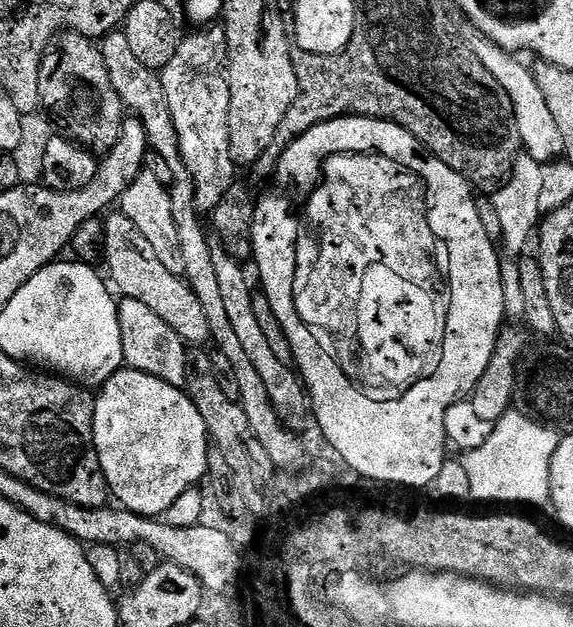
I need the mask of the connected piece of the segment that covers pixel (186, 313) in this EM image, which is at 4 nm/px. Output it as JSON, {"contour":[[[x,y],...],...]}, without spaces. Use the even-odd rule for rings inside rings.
{"contour":[[[122,213],[115,214],[104,219],[106,233],[104,258],[106,268],[108,267],[109,273],[112,274],[111,282],[114,287],[116,282],[115,290],[117,292],[120,290],[119,294],[125,299],[142,301],[142,305],[154,309],[154,313],[158,313],[158,317],[162,317],[162,321],[166,321],[166,325],[170,325],[170,329],[174,329],[174,333],[178,333],[185,344],[207,344],[210,328],[198,297],[173,268],[158,261],[158,253],[154,253],[150,241],[146,241],[146,237],[138,233],[134,221],[130,221],[130,217]]]}

